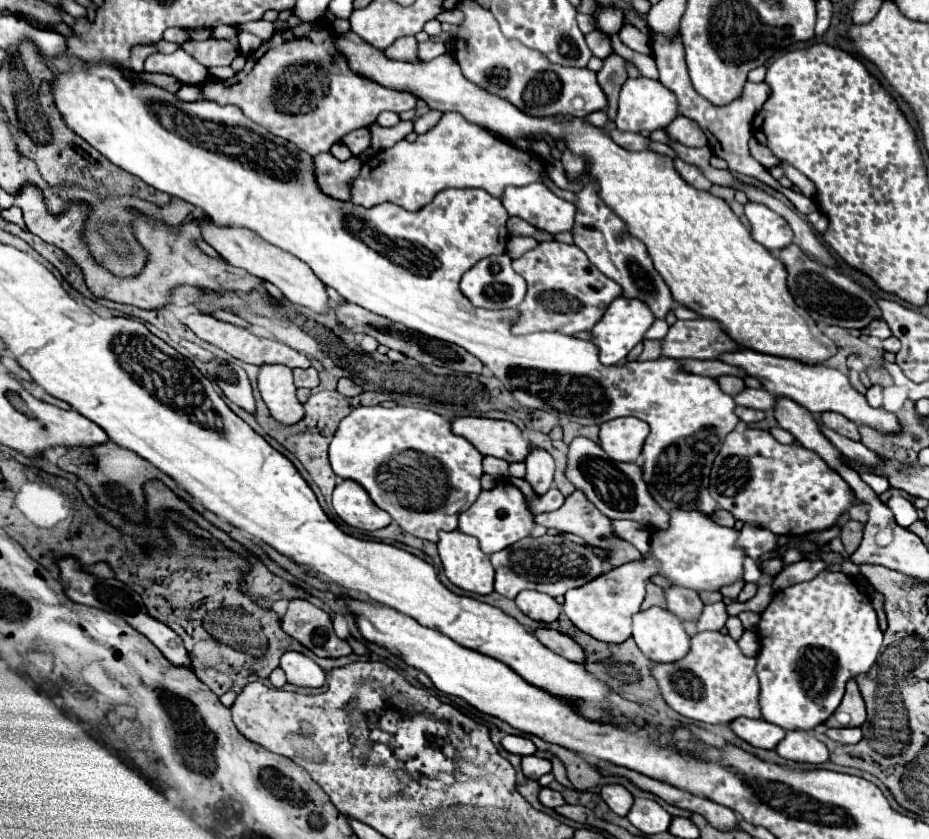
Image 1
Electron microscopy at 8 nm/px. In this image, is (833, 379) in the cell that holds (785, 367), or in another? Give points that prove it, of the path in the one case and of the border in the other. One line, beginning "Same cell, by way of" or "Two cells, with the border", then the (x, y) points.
Same cell, by way of (809, 374)

